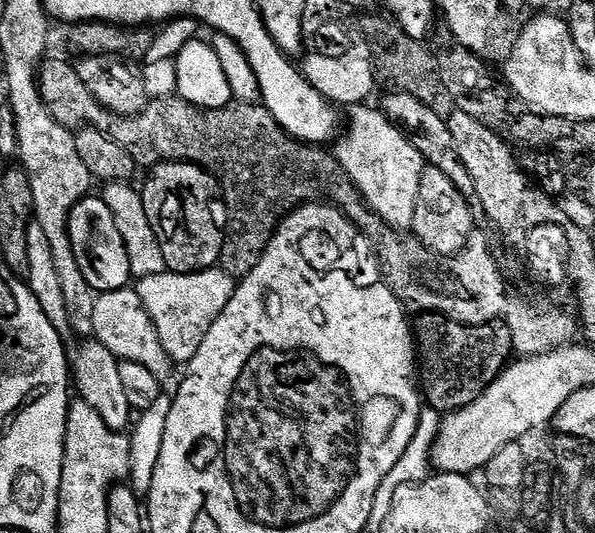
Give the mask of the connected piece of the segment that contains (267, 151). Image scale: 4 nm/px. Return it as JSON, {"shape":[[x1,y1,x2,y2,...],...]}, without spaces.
{"shape":[[54,55,48,56,39,66,39,90,45,107,49,107,49,115,53,115,53,119,57,119,61,127,75,131,87,126,106,133,121,147,125,147,129,155,133,155,136,166,154,167,169,161,182,161,185,165,196,165,211,174,219,184,223,202,227,204,227,231,223,238,218,268,233,278,242,279,249,271,253,271,253,267,257,267,265,247,274,239,279,224,288,213,295,212,304,203,326,203,343,212,367,238,379,237,377,256,383,282,412,314,439,313,450,321,458,321,460,325,487,325,491,321,500,320,508,308,509,296,507,297,507,285,503,282,503,273,499,270,499,265,491,254,491,245,482,231,472,233,466,247,455,256,438,257,429,252,410,232,388,229,359,196,359,188,351,182,334,152,318,145,308,145,307,142,288,135,261,103,232,103,220,109,202,109,176,95,148,100,146,107,132,117,116,117,105,107,101,107,101,103,93,99,93,95,89,95,89,87,81,83,75,65]]}

